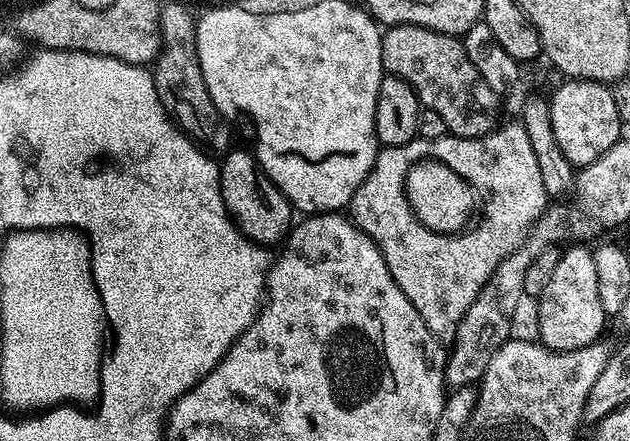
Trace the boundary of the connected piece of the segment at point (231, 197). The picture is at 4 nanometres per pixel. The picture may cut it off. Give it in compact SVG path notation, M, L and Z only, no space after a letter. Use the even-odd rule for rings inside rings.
M231 150L225 153L220 160L218 177L226 213L233 220L234 225L255 244L271 246L270 244L276 243L278 239L279 243L291 231L292 205L286 199L286 195L267 178L258 161L255 160L253 151Z

